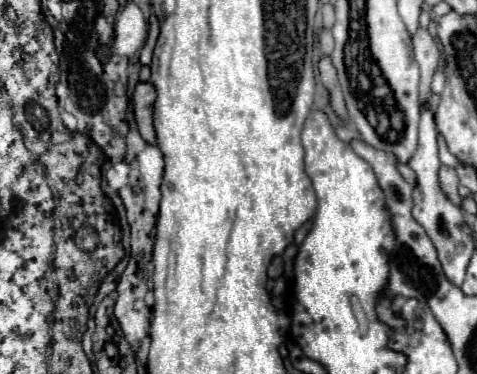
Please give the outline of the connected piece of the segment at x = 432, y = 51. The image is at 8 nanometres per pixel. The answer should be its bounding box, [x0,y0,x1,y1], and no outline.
[412,31,440,111]

